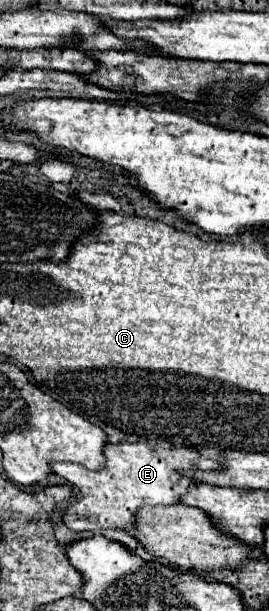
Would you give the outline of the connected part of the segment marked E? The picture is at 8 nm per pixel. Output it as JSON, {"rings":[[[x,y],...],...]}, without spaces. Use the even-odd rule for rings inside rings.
{"rings":[[[121,443],[105,445],[107,465],[101,471],[89,471],[75,463],[55,463],[53,473],[67,479],[81,491],[81,499],[71,505],[63,521],[73,531],[99,531],[99,529],[121,529],[133,531],[137,527],[137,511],[145,505],[177,505],[181,495],[187,493],[189,485],[197,481],[183,475],[183,471],[198,468],[221,471],[223,465],[217,461],[202,460],[191,447],[172,449],[149,449],[145,443]],[[201,461],[201,464],[200,464]]]}

